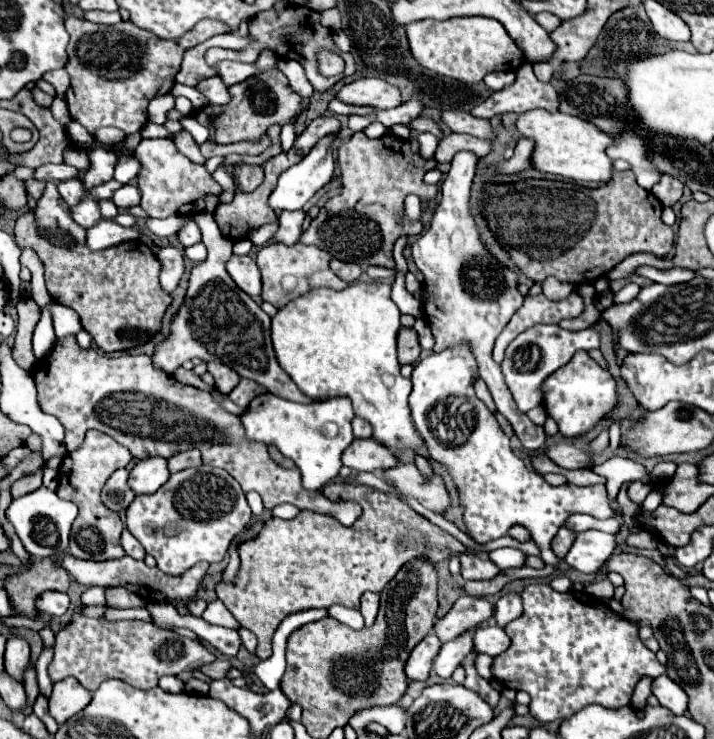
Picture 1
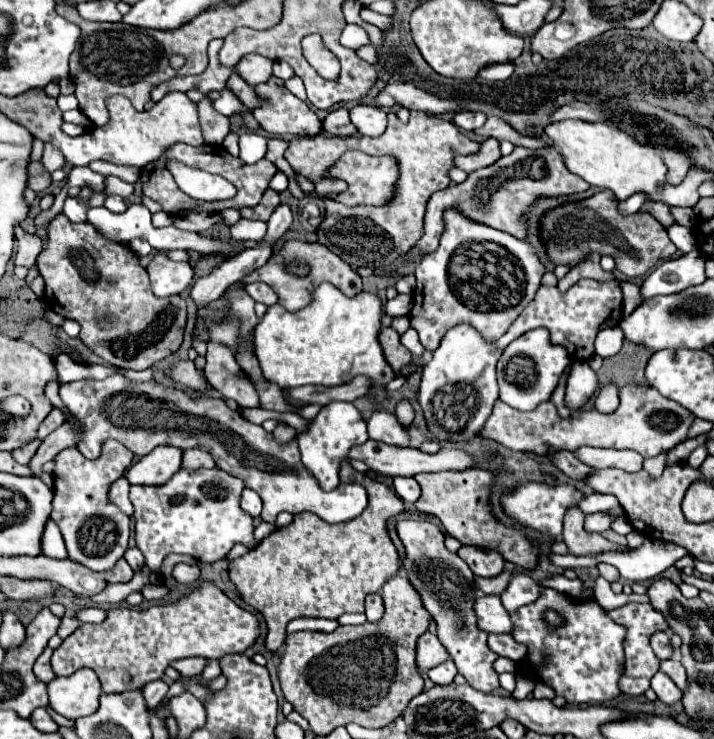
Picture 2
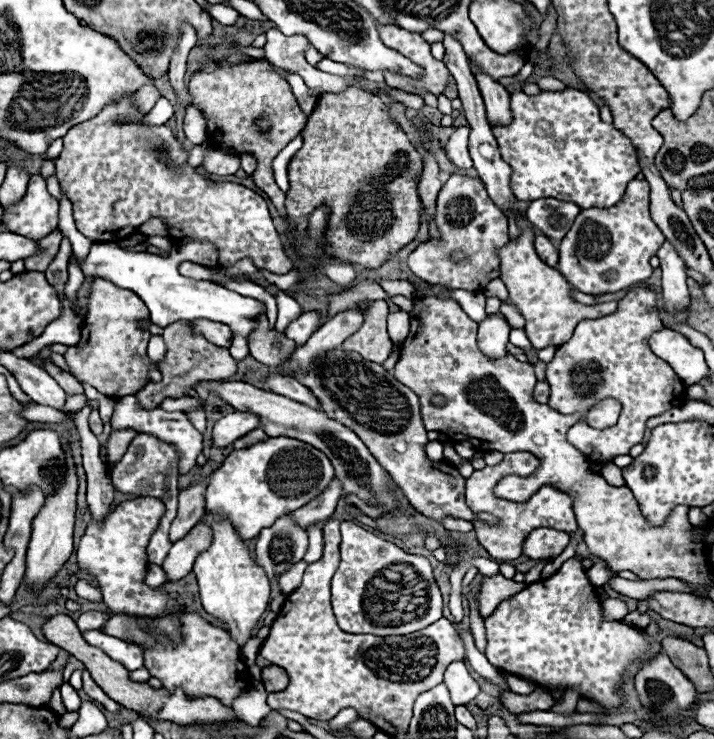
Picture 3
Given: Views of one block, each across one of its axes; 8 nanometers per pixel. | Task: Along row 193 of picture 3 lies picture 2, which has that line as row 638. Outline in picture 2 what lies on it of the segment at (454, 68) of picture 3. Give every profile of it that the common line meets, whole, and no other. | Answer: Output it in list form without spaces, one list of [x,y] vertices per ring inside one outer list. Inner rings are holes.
[[[490,634],[488,636],[488,646],[498,656],[506,656],[514,662],[520,662],[526,656],[526,646],[518,644],[510,634]]]

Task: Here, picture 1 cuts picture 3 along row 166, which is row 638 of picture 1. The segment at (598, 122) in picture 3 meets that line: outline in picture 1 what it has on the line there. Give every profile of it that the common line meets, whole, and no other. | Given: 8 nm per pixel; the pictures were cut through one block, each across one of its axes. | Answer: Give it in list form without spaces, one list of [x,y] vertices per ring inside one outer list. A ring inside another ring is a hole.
[[[548,584],[526,586],[522,592],[522,600],[524,600],[522,616],[512,620],[504,628],[512,644],[504,654],[494,658],[492,674],[502,686],[528,692],[532,698],[530,714],[540,722],[570,718],[570,714],[576,714],[578,710],[590,704],[622,708],[630,704],[634,686],[642,676],[656,678],[666,672],[666,666],[662,666],[656,660],[656,654],[642,644],[638,636],[638,626],[634,626],[624,616],[612,612],[606,602],[576,590],[560,594]]]

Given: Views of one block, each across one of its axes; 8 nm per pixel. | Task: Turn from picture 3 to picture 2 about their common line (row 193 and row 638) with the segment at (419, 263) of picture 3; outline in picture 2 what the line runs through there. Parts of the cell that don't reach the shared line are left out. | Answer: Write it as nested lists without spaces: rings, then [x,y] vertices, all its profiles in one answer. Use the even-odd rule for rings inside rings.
[[[400,520],[396,530],[408,552],[408,556],[402,562],[402,568],[408,572],[412,586],[420,592],[424,608],[436,620],[438,638],[446,646],[448,654],[452,656],[458,672],[468,680],[468,684],[474,690],[480,690],[486,694],[494,692],[496,688],[500,688],[498,674],[494,674],[494,668],[492,668],[498,654],[494,654],[488,648],[486,644],[488,634],[476,628],[476,616],[472,608],[476,600],[476,586],[474,586],[472,570],[458,554],[452,554],[446,550],[444,534],[432,522]]]

